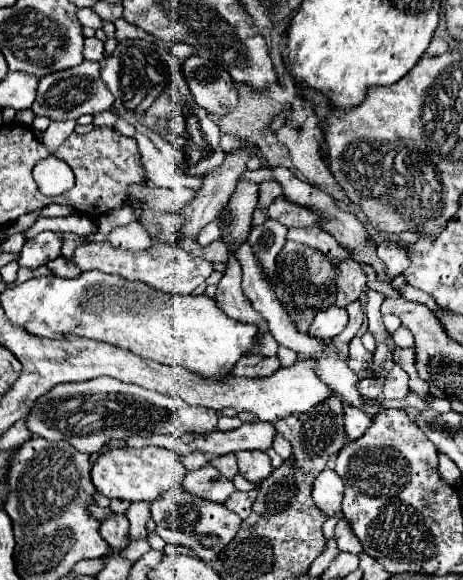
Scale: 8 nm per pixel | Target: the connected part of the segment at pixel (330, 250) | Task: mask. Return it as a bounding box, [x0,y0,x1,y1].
[289,227,349,261]

